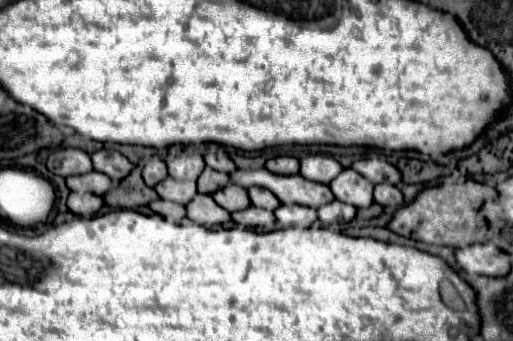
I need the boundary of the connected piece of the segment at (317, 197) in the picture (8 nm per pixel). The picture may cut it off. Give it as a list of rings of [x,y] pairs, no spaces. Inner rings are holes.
[[[264,167],[262,169],[250,169],[250,171],[248,169],[236,169],[234,173],[230,173],[230,181],[236,185],[242,185],[246,189],[252,185],[270,189],[280,199],[280,203],[286,203],[286,205],[298,203],[298,205],[318,209],[320,205],[334,199],[330,187],[324,183],[314,183],[314,181],[308,181],[300,175],[278,177],[276,173],[270,173]]]

